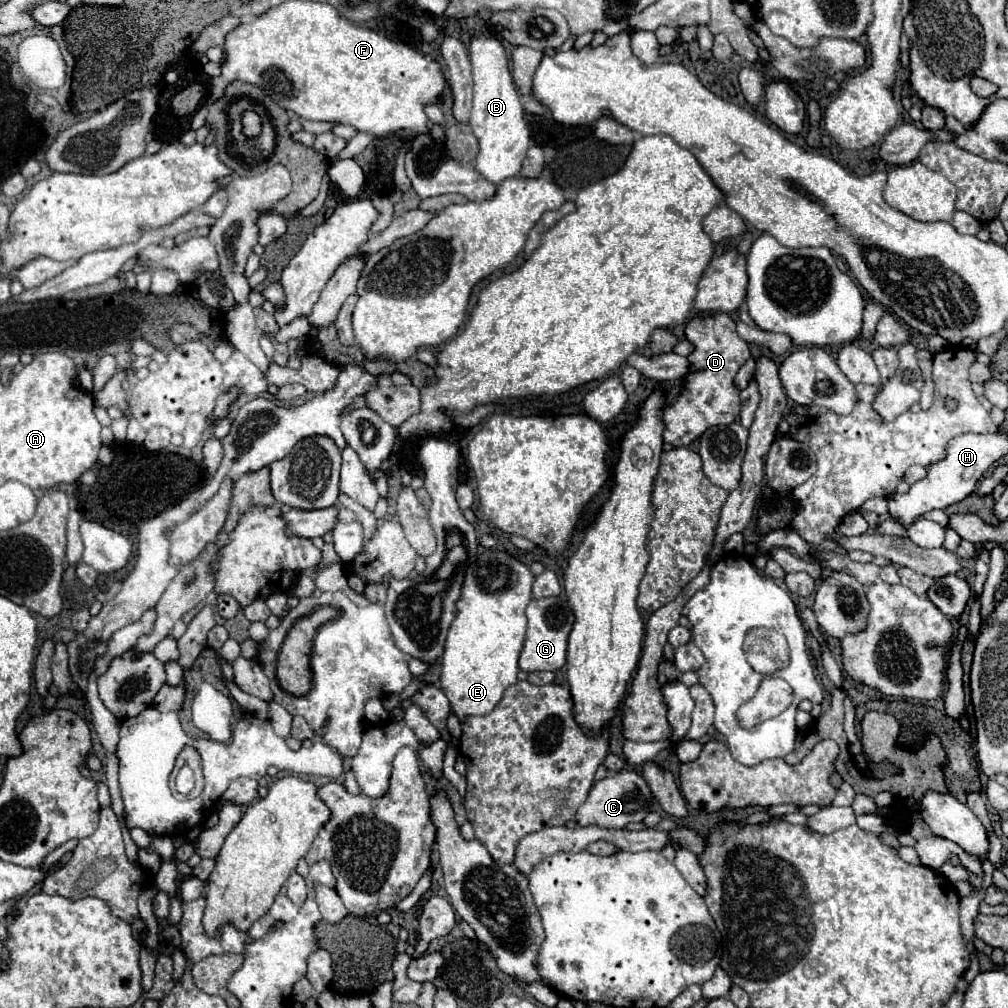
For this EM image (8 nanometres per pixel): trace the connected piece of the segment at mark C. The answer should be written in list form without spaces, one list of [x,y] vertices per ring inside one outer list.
[[[621,770],[615,776],[603,778],[593,784],[589,798],[579,806],[575,820],[579,826],[601,826],[601,828],[625,828],[629,822],[641,822],[651,806],[653,794],[641,774],[635,770]]]

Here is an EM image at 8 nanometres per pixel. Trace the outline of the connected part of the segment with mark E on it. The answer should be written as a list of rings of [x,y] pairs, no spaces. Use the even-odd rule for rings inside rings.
[[[485,550],[483,554],[477,556],[473,564],[469,564],[461,588],[461,598],[455,604],[457,614],[455,620],[451,622],[445,640],[445,652],[441,656],[441,680],[439,680],[439,688],[447,694],[451,710],[461,720],[473,714],[489,714],[499,704],[503,690],[517,682],[517,672],[519,672],[517,660],[525,642],[525,628],[527,628],[525,608],[531,600],[533,580],[535,576],[531,574],[531,570],[503,550]]]

